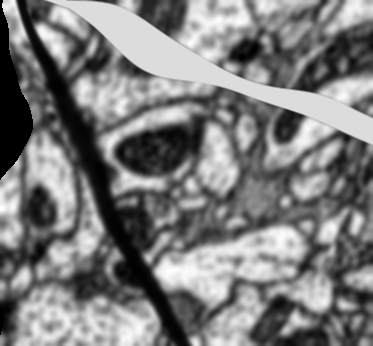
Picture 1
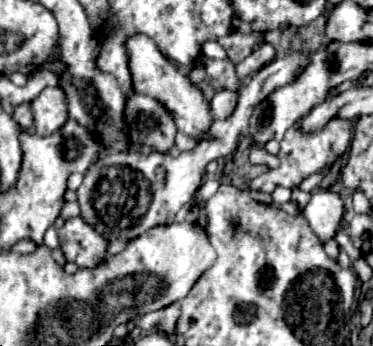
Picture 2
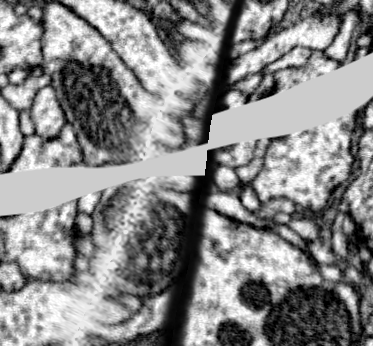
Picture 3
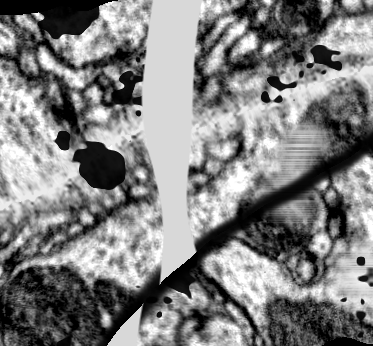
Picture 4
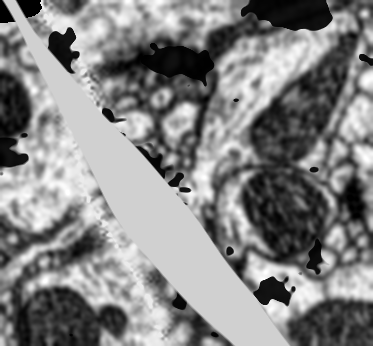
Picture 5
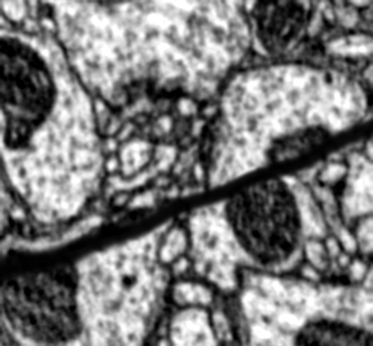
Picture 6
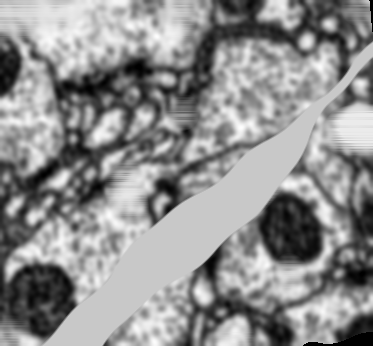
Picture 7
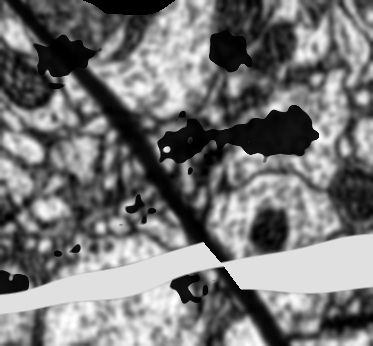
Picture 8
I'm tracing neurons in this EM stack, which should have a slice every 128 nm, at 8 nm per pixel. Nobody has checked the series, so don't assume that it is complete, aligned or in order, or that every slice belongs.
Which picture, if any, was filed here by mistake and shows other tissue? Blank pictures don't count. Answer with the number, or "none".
none

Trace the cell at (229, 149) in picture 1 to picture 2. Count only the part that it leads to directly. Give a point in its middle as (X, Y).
(153, 75)

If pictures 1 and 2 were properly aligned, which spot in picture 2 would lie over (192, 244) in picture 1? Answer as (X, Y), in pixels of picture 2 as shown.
(189, 209)

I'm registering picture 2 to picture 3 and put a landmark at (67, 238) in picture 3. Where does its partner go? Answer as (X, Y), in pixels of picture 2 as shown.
(44, 209)

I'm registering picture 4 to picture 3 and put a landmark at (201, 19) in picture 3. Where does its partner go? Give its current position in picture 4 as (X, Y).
(211, 50)

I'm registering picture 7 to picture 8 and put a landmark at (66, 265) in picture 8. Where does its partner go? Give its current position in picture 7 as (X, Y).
(38, 239)

